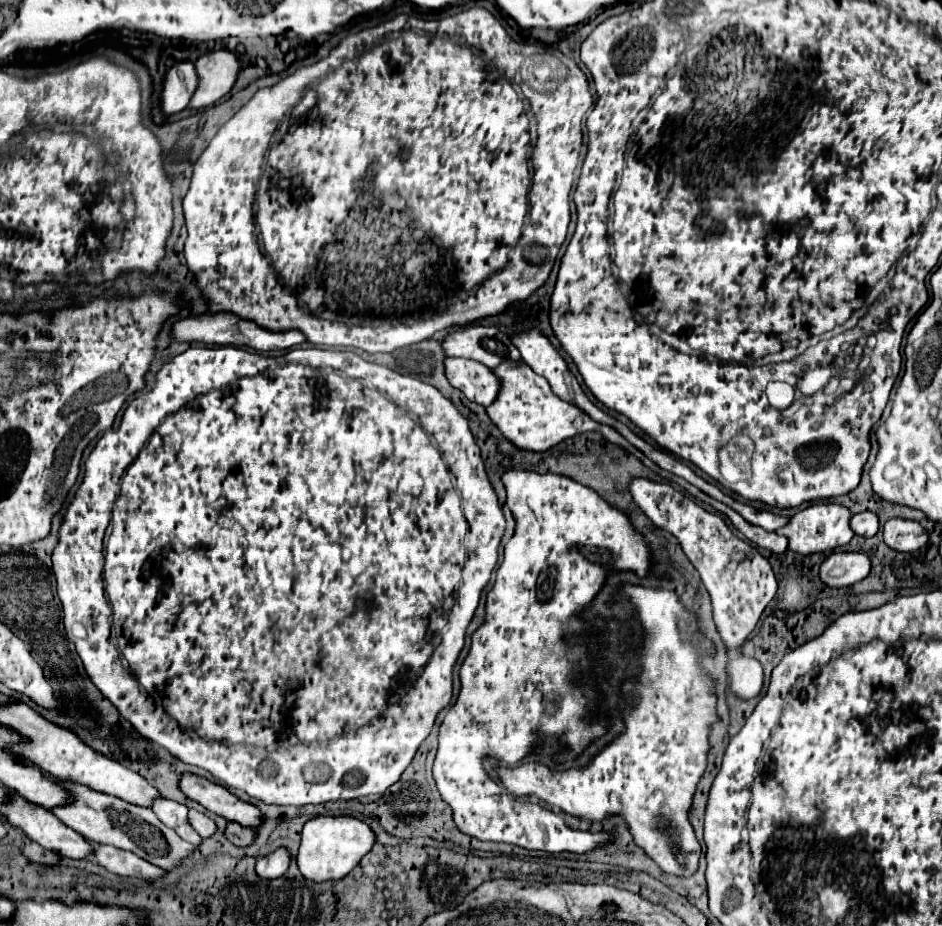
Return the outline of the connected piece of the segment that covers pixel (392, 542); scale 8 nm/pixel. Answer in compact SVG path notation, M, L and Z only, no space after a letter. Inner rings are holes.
M196 346L164 364L150 394L146 392L132 398L120 428L106 432L98 440L86 460L84 480L60 526L64 546L58 542L54 548L60 550L60 562L52 562L52 570L62 602L66 636L74 642L90 680L144 738L164 746L178 760L210 772L228 788L242 790L264 804L306 806L384 794L408 768L418 746L432 732L436 714L452 699L452 668L464 646L464 634L480 602L482 588L488 584L498 562L498 544L504 526L504 514L486 476L480 448L472 438L468 422L434 386L368 362L364 370L362 358L358 358L358 380L354 380L330 368L310 368L302 364L272 366L272 358L234 346ZM432 436L436 436L436 446L434 442L424 442L424 438ZM120 470L126 470L122 480ZM110 516L112 534L104 554L102 544ZM436 636L440 636L440 642L436 642L434 650ZM120 642L136 642L136 646L120 650Z

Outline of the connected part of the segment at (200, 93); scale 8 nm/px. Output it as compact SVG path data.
M230 50L202 54L194 66L198 74L198 86L188 108L206 108L216 104L224 94L230 92L240 70L240 62Z

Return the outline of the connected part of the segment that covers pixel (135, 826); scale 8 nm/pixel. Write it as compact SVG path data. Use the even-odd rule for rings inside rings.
M62 782L62 784L64 784L66 790L72 790L72 796L76 800L72 804L68 804L68 806L54 808L52 814L58 820L62 820L66 826L70 826L76 832L84 834L86 840L96 842L96 844L116 846L120 850L130 850L132 854L148 860L150 864L154 864L154 866L158 866L162 870L178 868L186 858L190 858L194 854L196 846L184 842L180 836L176 836L168 826L164 826L158 820L158 816L150 808L128 804L128 802L124 802L120 798L94 792L94 790L86 788L86 786L74 784L74 782Z

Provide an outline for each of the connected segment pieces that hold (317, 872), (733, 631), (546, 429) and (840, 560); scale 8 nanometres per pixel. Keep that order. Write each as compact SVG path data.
M316 816L304 824L302 842L296 856L298 870L306 880L328 882L340 880L356 868L364 854L374 846L374 832L362 820L350 816Z
M636 478L630 484L630 492L634 496L634 502L640 506L640 510L658 528L674 534L680 540L684 554L698 570L706 590L710 592L714 622L722 642L728 648L726 674L728 674L730 692L740 700L756 698L764 686L764 670L758 660L746 658L742 654L742 646L748 634L758 624L764 608L770 604L770 600L776 594L778 582L770 562L752 544L740 540L720 516L706 512L704 508L694 504L690 498L686 498L672 486L650 482L646 478Z
M516 362L516 366L496 366L496 368L492 368L492 372L500 380L500 394L496 396L492 406L486 408L486 414L496 424L496 428L504 434L504 438L508 438L508 442L512 442L516 448L528 450L528 452L546 452L548 448L552 448L552 446L560 444L562 440L572 438L580 432L600 430L606 440L622 444L628 450L628 440L620 432L612 430L610 426L598 424L596 420L588 418L574 404L560 400L552 392L548 380L534 374L528 364Z
M834 552L820 568L820 578L832 588L846 588L870 574L870 558L864 552Z

